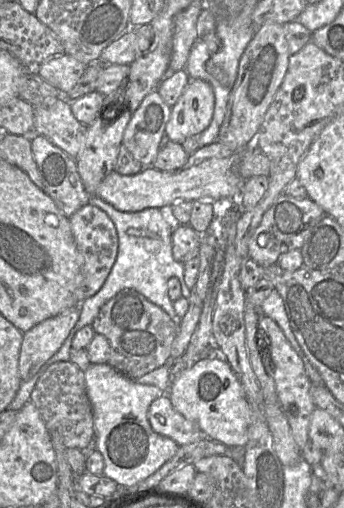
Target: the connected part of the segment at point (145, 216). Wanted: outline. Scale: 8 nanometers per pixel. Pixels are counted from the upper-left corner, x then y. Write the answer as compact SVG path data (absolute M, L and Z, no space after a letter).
M91 196L89 204L97 206L103 210L114 223L118 234L118 253L116 261L100 290L80 304L81 314L75 325L76 327L74 331L78 332L83 327L92 325L101 307L124 289L136 290L150 302L162 308L170 318L179 325L180 318L177 316L173 302L169 298L167 283L172 277L178 278L181 284L182 297L189 300L190 297L187 293L187 288L184 282L184 263L176 261L172 254L172 233L175 226L180 224L175 224L165 211L158 208L147 208L139 212L122 212L115 209L112 205L98 196Z

